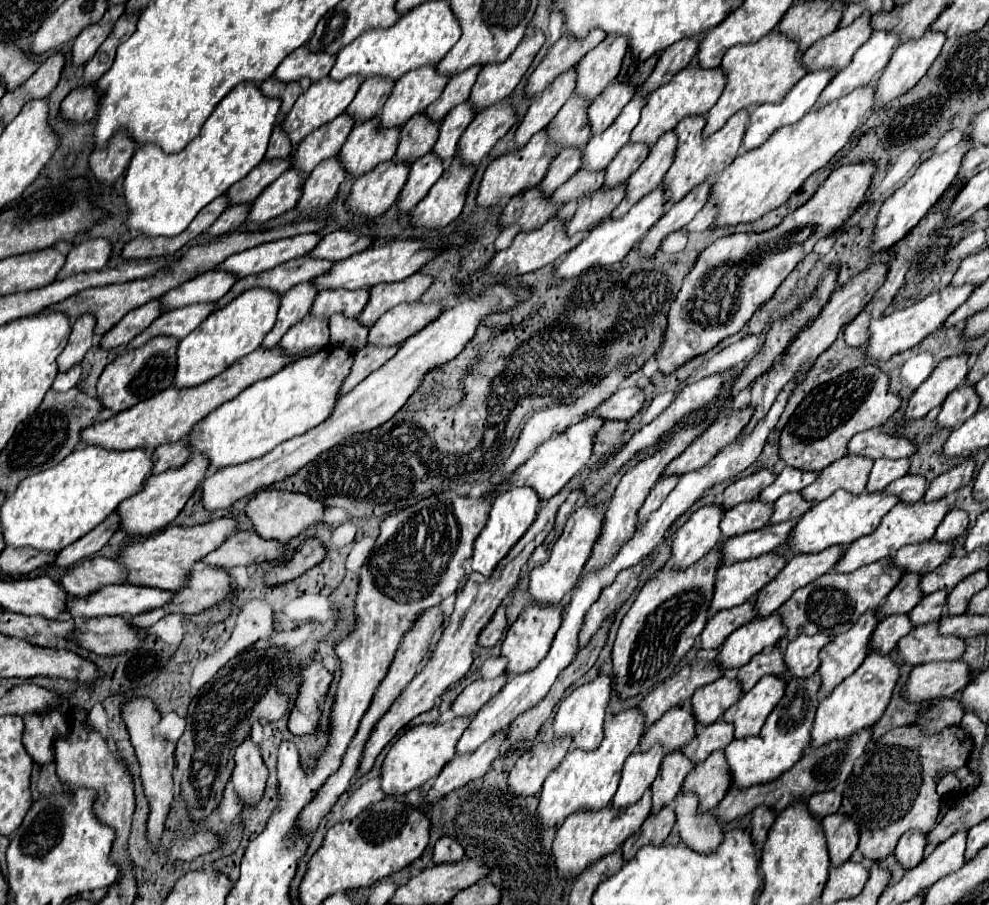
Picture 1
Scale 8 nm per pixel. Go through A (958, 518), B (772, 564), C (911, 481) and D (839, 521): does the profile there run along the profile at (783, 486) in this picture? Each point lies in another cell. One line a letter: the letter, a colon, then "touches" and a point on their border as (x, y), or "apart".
A: apart
B: apart
C: apart
D: apart

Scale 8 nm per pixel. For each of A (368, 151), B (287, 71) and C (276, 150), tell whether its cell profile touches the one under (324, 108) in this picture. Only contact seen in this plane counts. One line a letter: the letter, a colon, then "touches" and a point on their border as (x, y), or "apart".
A: apart
B: touches (318, 80)
C: touches (286, 133)

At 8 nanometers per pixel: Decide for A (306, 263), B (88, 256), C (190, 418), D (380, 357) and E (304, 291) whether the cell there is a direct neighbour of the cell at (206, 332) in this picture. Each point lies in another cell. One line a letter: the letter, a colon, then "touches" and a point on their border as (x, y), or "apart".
A: touches (246, 290)
B: apart
C: touches (220, 373)
D: apart
E: touches (275, 321)

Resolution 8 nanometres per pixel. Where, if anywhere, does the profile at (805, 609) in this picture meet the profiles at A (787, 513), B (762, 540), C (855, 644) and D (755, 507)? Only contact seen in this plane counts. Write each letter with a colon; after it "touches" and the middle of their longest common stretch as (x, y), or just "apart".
A: apart
B: apart
C: touches (855, 622)
D: apart

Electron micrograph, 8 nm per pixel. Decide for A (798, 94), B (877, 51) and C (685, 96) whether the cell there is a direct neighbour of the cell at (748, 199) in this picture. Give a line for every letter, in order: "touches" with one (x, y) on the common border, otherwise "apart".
A: touches (779, 128)
B: touches (846, 94)
C: apart

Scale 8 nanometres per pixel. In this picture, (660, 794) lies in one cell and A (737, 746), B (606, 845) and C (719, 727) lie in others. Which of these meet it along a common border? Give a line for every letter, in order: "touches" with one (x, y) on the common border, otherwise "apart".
A: apart
B: touches (651, 799)
C: touches (688, 756)

